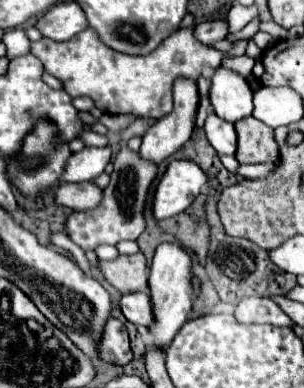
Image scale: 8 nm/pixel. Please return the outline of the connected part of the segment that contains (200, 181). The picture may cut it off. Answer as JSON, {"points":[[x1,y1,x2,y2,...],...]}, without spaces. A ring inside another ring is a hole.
{"points":[[172,160,162,174,152,202,154,220,164,220,184,212,204,190,206,174,190,160]]}

